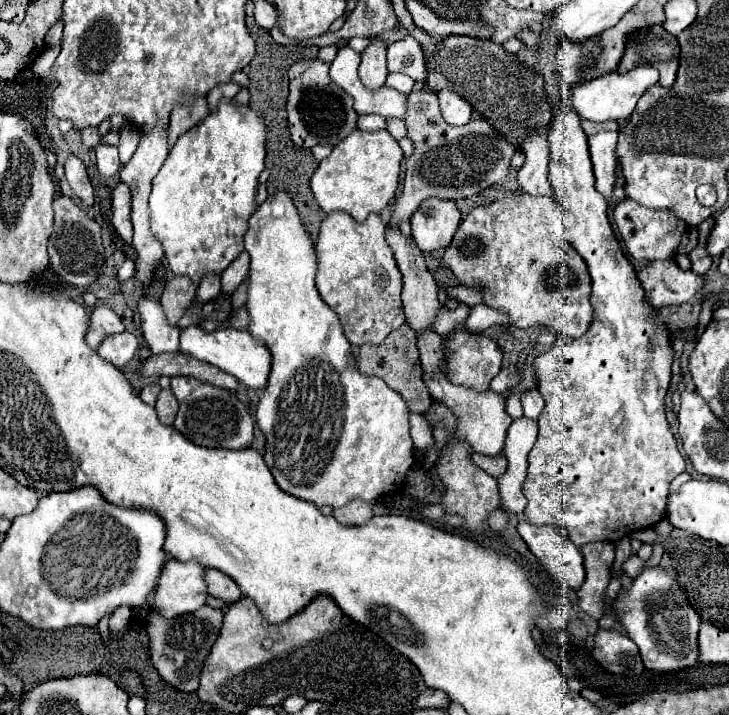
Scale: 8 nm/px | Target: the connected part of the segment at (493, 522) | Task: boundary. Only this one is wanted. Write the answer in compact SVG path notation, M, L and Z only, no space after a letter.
M498 508L489 514L486 522L491 530L500 533L508 523L508 515L504 510Z

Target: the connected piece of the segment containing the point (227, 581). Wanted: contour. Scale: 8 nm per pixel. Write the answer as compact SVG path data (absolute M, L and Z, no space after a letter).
M206 569L206 583L208 583L210 595L222 599L228 605L242 599L240 587L228 575L224 575L224 573L216 571L216 569Z

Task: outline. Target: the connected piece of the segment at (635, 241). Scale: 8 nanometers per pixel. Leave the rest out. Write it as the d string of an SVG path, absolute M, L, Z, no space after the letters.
M622 199L622 203L618 203L618 207L614 209L614 221L616 221L616 227L620 231L620 237L628 249L628 253L636 259L648 259L648 261L656 261L656 259L666 261L670 257L674 257L680 237L688 229L684 223L680 223L680 219L676 219L672 215L672 211L646 209L630 199Z

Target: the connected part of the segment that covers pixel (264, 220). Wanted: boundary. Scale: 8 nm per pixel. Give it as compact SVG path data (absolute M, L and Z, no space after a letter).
M280 191L272 199L266 199L250 217L244 249L250 253L250 287L246 303L250 313L248 331L272 353L270 379L258 401L256 425L266 437L264 461L278 487L316 507L330 505L332 509L344 507L356 497L372 503L380 495L392 493L414 465L410 411L402 395L392 391L382 379L362 375L356 369L356 359L344 337L338 315L316 291L314 247L286 193Z

